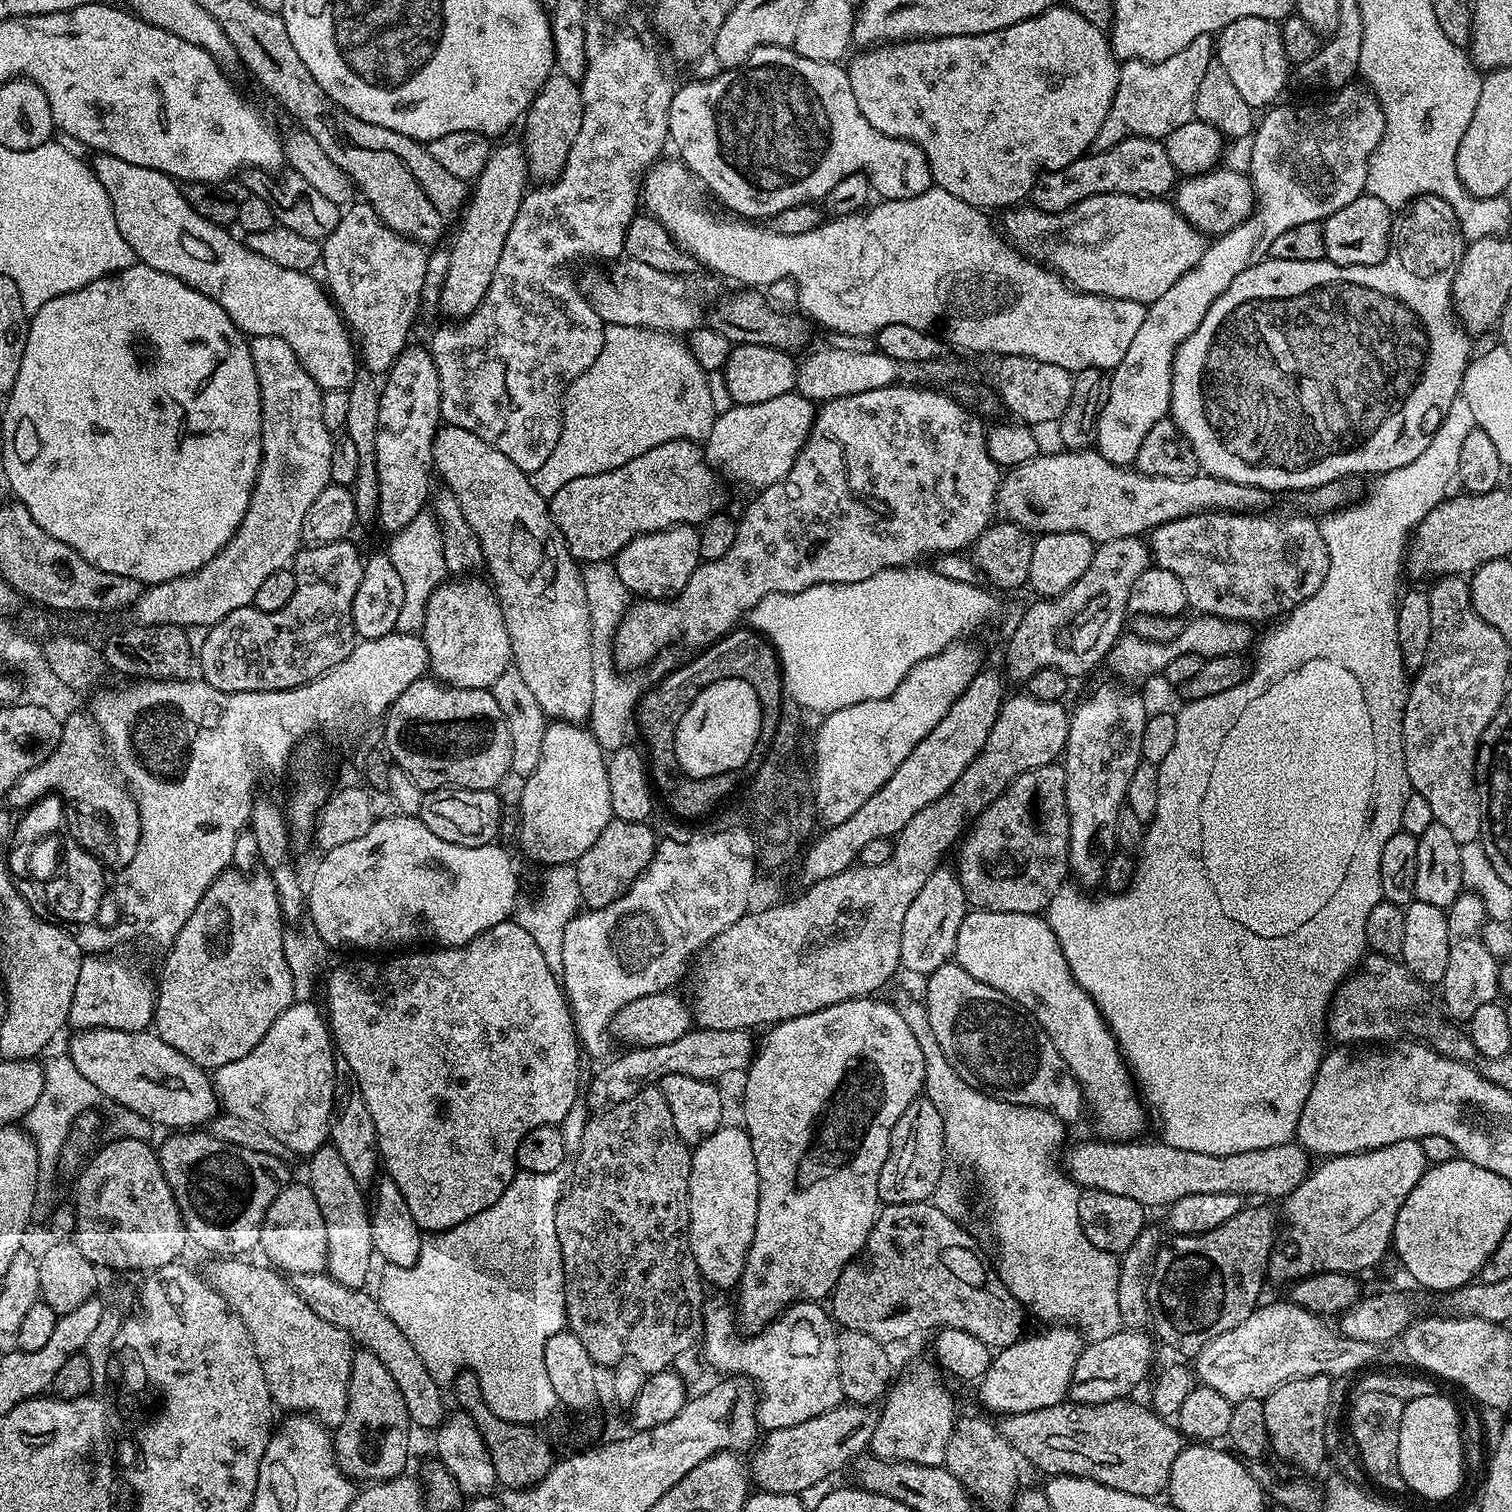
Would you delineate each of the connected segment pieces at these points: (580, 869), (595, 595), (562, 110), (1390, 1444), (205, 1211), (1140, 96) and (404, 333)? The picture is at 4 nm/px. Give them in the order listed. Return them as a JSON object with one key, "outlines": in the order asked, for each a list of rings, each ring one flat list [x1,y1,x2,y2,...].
{"outlines":[[[614,818,606,830,598,834,598,842,594,842,594,846,590,846,590,850,586,850,586,854,575,861,580,899,589,909,605,908,606,905,613,904,647,870,658,843,658,836,648,826,644,822]],[[599,560,584,564,580,573,586,586,586,606,590,606,590,626,592,627,592,665,594,666,594,702,590,717,590,731,606,754,625,747,628,724,633,723,636,705,642,695,639,688,628,676,616,673,617,661,614,659,612,639,616,637,616,627,630,607,630,593,618,578,615,563]],[[559,74,549,76,547,82,538,90,523,117,524,157,528,159,528,175,536,182,551,182,559,176,568,161,570,146,582,130,584,113,584,94,581,85,575,80]],[[1355,1393,1346,1412,1346,1428,1352,1431,1352,1440,1356,1443,1356,1452,1360,1455,1365,1474,1388,1492,1405,1491,1406,1488,1398,1466,1398,1430,1402,1426,1404,1405,1403,1401,1389,1394]],[[180,1130,172,1136,164,1145,159,1145,158,1155,160,1158,160,1165,162,1166,162,1174,166,1178,166,1182,170,1186,170,1190,174,1194,176,1199,176,1205,178,1210,182,1214,184,1219,184,1225,188,1231,189,1241,193,1245,197,1244,200,1248,205,1248,206,1251,212,1252,208,1254,215,1254,220,1258,240,1258,245,1254,244,1252,256,1252,260,1247,260,1231,264,1225,264,1219,266,1218,266,1210,270,1210,270,1202,274,1202,274,1198,278,1198,281,1188,288,1187,290,1183,290,1177,288,1177,288,1164,285,1161,279,1160,277,1156,271,1156,270,1154,262,1154,258,1150,246,1150,242,1146,234,1146,233,1144,227,1144,222,1142,218,1137,205,1134,205,1136,199,1136,199,1131,196,1130]],[[1199,36,1190,42,1178,54,1166,58,1157,64,1148,64,1144,60,1126,60,1120,64,1118,90,1114,94,1114,102,1110,106,1110,114,1106,122,1102,122,1102,130,1098,130,1098,138,1094,138,1092,148,1098,152,1105,152,1122,142,1128,136,1145,136,1148,140,1163,141,1178,126,1194,119,1195,95,1198,94,1198,84,1206,72,1207,66,1214,58,1214,40,1212,36]],[[353,203,341,215,338,226,324,237,322,269,324,268,325,274,328,275,326,288,331,299,343,316,344,323,348,325,358,341,363,367,373,374,387,374,392,368,392,363,399,358,409,343,408,331,416,320,416,311,422,308,420,295,426,278,428,252,424,244,400,236,388,228,369,203,358,203]]]}

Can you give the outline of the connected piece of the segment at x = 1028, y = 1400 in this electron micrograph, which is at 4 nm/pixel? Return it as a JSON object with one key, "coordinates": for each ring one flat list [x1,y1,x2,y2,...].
{"coordinates":[[1048,1326,1037,1336,1025,1335,1009,1348,999,1349,992,1357,992,1365,978,1382,981,1402,990,1411,1000,1412,1001,1417,1065,1403,1074,1366,1084,1346,1085,1341,1075,1327]]}

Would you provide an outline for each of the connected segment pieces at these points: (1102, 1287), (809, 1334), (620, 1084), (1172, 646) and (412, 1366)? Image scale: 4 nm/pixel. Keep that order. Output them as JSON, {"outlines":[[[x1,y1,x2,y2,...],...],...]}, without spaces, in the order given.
{"outlines":[[[933,1047,930,1052,930,1099,934,1102,934,1106,938,1106,938,1114,942,1114,944,1143,950,1149,951,1155,953,1152,962,1163,969,1164,980,1175,980,1184,984,1187,985,1194,988,1195,988,1208,992,1211,992,1232,997,1236,996,1248,1000,1251,1000,1264,998,1263,1000,1279,1004,1281,1005,1286,1010,1290,1010,1294,1014,1294,1014,1298,1031,1311,1033,1308,1034,1311,1041,1312,1048,1319,1048,1322,1071,1322,1077,1329,1082,1330,1083,1335,1089,1341,1110,1338,1110,1334,1121,1332,1123,1320,1118,1306,1120,1265,1117,1257,1111,1252,1098,1250,1098,1246,1094,1246,1090,1242,1090,1238,1086,1238,1078,1218,1078,1202,1080,1201,1081,1189,1073,1184,1061,1169,1060,1172,1056,1169,1056,1155,1059,1154,1060,1147,1064,1144,1065,1121,1057,1118,1053,1112,1046,1111,1045,1108,1035,1108,1025,1104,1011,1104,980,1091,979,1088,968,1084,962,1078,958,1078,958,1074,952,1069,942,1050,937,1047]],[[801,1302,789,1304,772,1323,755,1334,745,1335,745,1340,735,1344,732,1341,732,1324,734,1328,734,1312,728,1308,709,1307,704,1313,704,1330,702,1333,702,1348,704,1344,704,1360,720,1374,736,1372,741,1377,752,1376,754,1383,760,1387,760,1396,756,1407,756,1422,761,1429,785,1428,798,1426,798,1422,810,1422,810,1418,818,1418,818,1414,826,1414,826,1410,837,1408,844,1400,842,1386,838,1382,838,1339,834,1321,827,1311,820,1309,816,1302]],[[697,1027,674,1042,666,1042,662,1046,632,1046,621,1056,613,1055,596,1072,592,1086,586,1090,588,1107,592,1110,603,1110,614,1104,621,1104,637,1096,643,1088,655,1085,663,1076,682,1074,699,1080,719,1081,719,1076,728,1076,731,1072,743,1073,752,1063,753,1055,758,1047,757,1041,752,1041,751,1031,710,1030]],[[1203,614,1197,615,1196,620,1192,620,1180,633,1177,634,1173,640,1168,640,1163,644,1160,640,1143,640,1140,636,1128,636,1129,634,1121,635,1120,639,1116,641,1116,645,1106,657,1107,667,1112,667,1112,672,1121,681,1124,680,1140,680,1143,676,1152,676,1163,673,1165,666,1170,662,1170,658,1178,658,1178,654,1198,654,1202,657,1209,656,1225,656,1231,652,1240,654,1245,650,1243,648,1251,649,1252,644,1252,628,1251,623,1242,620,1224,620,1220,616,1205,616]],[[327,1271,315,1272,314,1274,298,1274,292,1276,290,1283,296,1293,318,1314,318,1318,326,1318,334,1326,346,1330,346,1334,363,1351,374,1354,386,1370,390,1370,390,1378,398,1382,398,1390,402,1390,402,1402,406,1402,409,1421,420,1428,435,1430,444,1423,446,1411,444,1412,444,1396,441,1385,430,1378,430,1370,426,1370,426,1362,418,1358,418,1350,410,1346,410,1338,394,1326,394,1318,382,1310,379,1299,372,1296,368,1290,342,1286,334,1277,329,1276]]]}

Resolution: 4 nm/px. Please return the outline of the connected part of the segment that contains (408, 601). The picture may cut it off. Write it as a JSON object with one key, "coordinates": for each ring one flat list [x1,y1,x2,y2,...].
{"coordinates":[[431,511,420,512,401,532,391,537,392,545,386,548,388,556,394,562,394,570,402,578,402,610,398,610,396,631,419,633,424,626,424,611,432,591,445,583,444,547,440,537,440,526]]}

